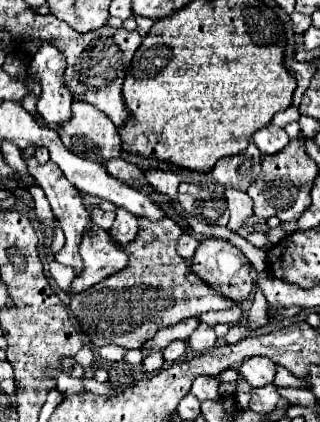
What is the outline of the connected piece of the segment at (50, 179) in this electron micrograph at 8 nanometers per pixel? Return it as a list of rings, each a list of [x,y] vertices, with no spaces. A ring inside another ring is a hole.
[[[30,158],[30,160],[28,160],[28,170],[30,170],[30,174],[40,182],[40,186],[44,188],[46,198],[48,198],[52,210],[54,210],[54,216],[60,220],[62,230],[64,230],[64,236],[66,236],[66,246],[56,254],[56,260],[62,262],[62,264],[74,266],[76,272],[80,272],[80,270],[82,270],[82,258],[80,258],[80,254],[78,254],[78,246],[80,246],[80,238],[82,238],[82,234],[84,234],[84,230],[86,230],[86,226],[88,226],[88,222],[90,222],[88,210],[86,210],[86,206],[84,206],[84,202],[82,202],[80,192],[76,190],[76,186],[72,186],[70,180],[66,180],[66,176],[58,170],[58,166],[56,166],[54,162],[48,162],[48,164],[40,166],[34,158]]]

